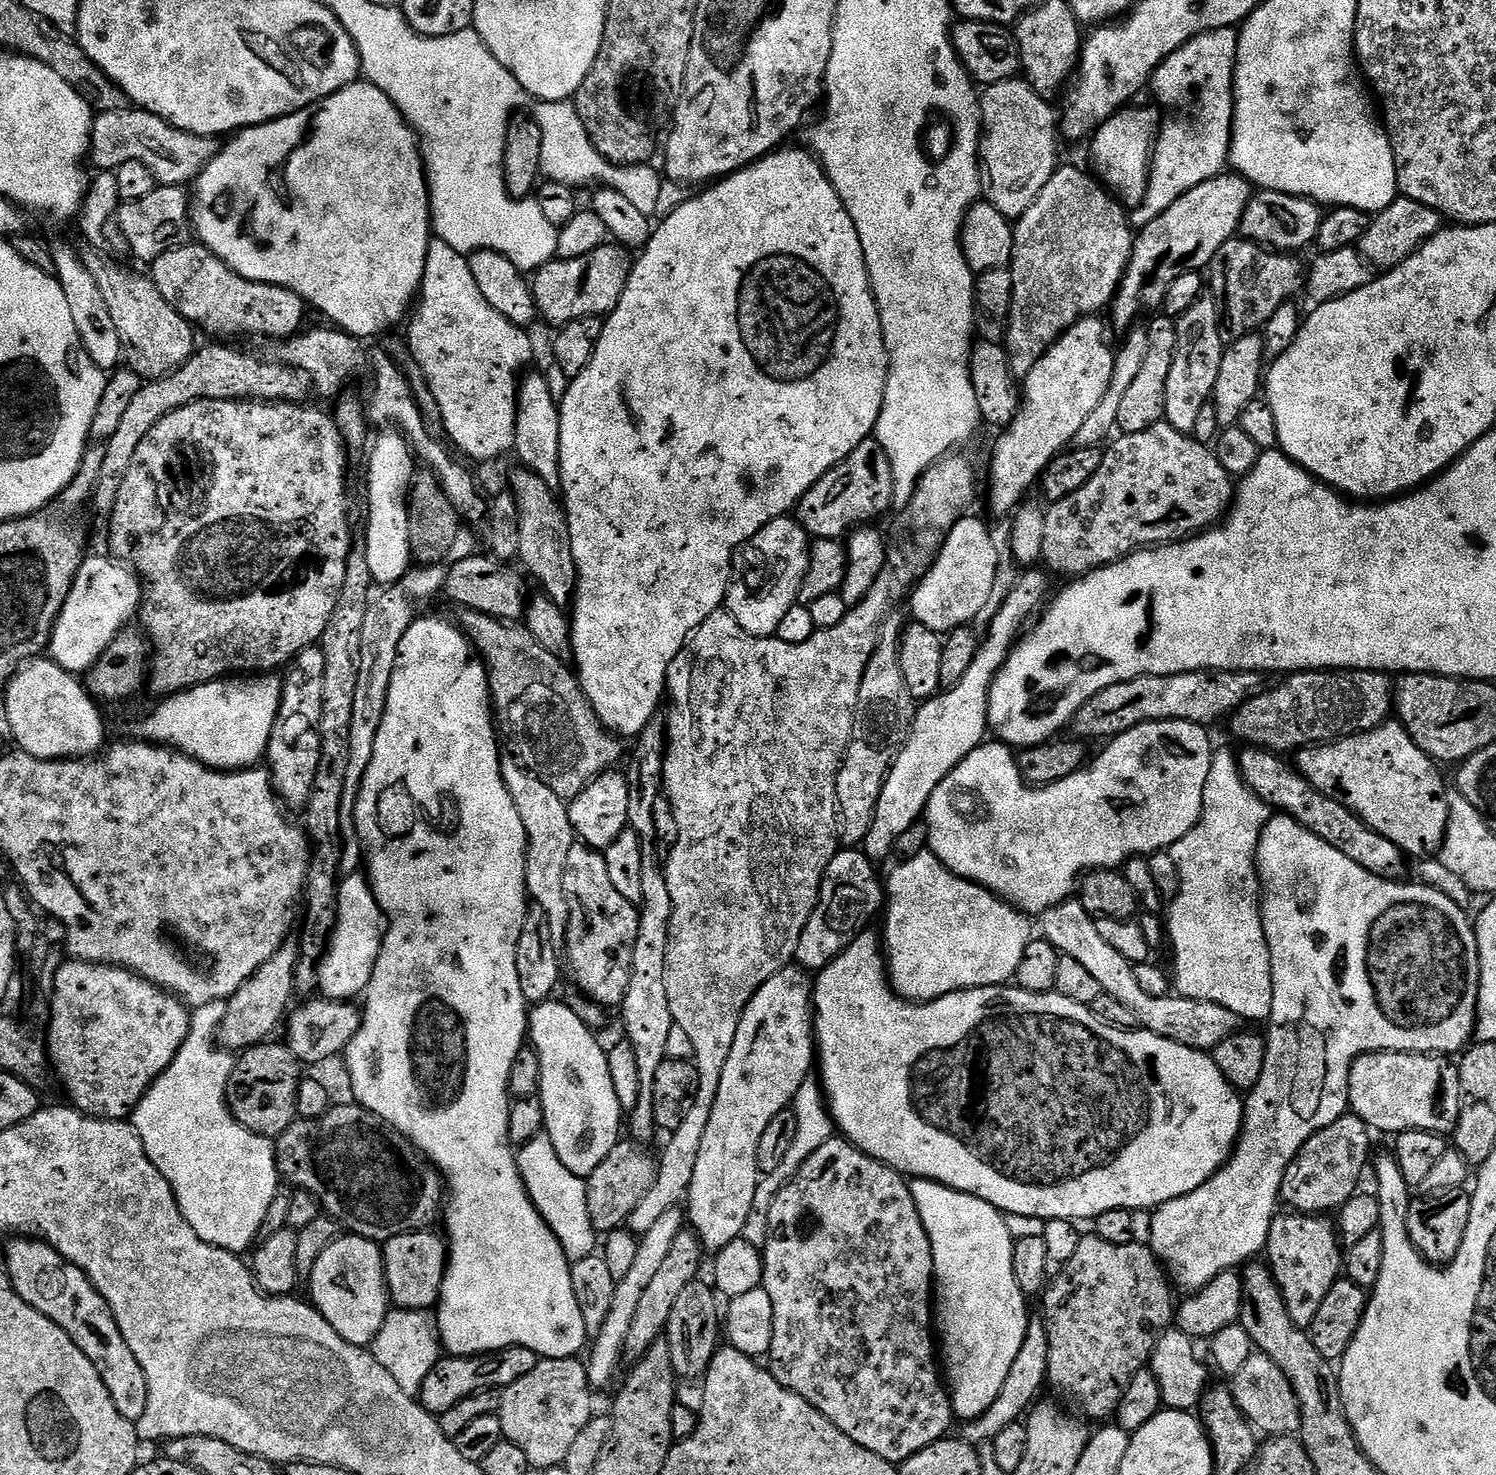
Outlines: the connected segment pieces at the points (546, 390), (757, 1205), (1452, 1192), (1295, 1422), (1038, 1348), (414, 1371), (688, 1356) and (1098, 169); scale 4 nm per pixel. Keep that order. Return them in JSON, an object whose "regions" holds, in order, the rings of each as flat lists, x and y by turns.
{"regions":[[[529,371,521,379,516,390,516,433,514,434,514,456,529,472,538,474,546,486,553,490,560,487,560,443,562,422,558,396,552,393,548,380,540,372]],[[809,1078,802,1082,802,1086,798,1086,798,1094,794,1094,790,1111,798,1122,798,1130,794,1133,794,1142,790,1142,790,1150,786,1150,782,1162,778,1162,778,1166,774,1166,774,1170,761,1175,760,1184,754,1190,754,1206,750,1206,750,1218,746,1218,743,1239,750,1241,759,1249,763,1249,768,1237,770,1206,774,1206,774,1198,778,1198,782,1186,789,1184,794,1178,794,1174,798,1174,798,1170,802,1170,802,1162,806,1162,806,1158,810,1158,810,1154,814,1154,814,1150,818,1150,818,1146,834,1139,834,1121,831,1112,828,1111,828,1102,819,1079]],[[1467,1187,1420,1194,1408,1201,1406,1226,1417,1252,1433,1266,1446,1266,1464,1247,1466,1230,1472,1227,1473,1193]],[[1259,1354,1252,1355,1238,1369,1238,1374,1231,1376,1230,1387,1234,1402,1257,1433,1268,1438,1296,1436,1299,1433,1302,1422,1300,1403,1286,1374,1274,1364,1270,1357]],[[1032,1318,1028,1321,1028,1329,1022,1338,1022,1350,1018,1350,1018,1358,1014,1358,1014,1366,1010,1366,1010,1374,1006,1374,1006,1382,1002,1382,1002,1390,998,1390,998,1398,990,1405,990,1410,977,1420,967,1421,963,1425,963,1439,970,1444,980,1445,987,1440,998,1438,999,1432,1006,1426,1017,1423,1037,1403,1039,1394,1046,1388,1048,1375,1048,1339,1043,1319]],[[401,1308,389,1311,388,1317,382,1322,382,1330,378,1330,376,1339,370,1345,374,1359,406,1390,406,1394,416,1396,420,1391,422,1382,426,1382,426,1374,442,1358,442,1345,438,1339,436,1325,428,1312,415,1312]],[[697,1278,682,1290,678,1303,668,1319,666,1339,670,1346,670,1362,677,1377,684,1382,699,1381,714,1358,716,1349,722,1344,722,1304,711,1283,703,1284]],[[1125,106,1115,112,1105,124,1096,129,1090,140,1093,168,1091,171,1128,210,1144,203,1144,195,1148,189,1148,170,1162,123,1161,113,1155,107,1132,107,1136,106]]]}

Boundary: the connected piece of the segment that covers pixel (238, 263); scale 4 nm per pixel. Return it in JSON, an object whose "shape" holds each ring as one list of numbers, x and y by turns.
{"shape":[[357,82,338,90,333,96,327,96,311,108,303,108,289,116,237,131,229,140,232,141,217,151,214,159,194,181,196,193,193,191,190,197,195,239,210,249,218,259,224,260,242,278,263,284,277,284,298,293,309,309,317,308,328,319,325,321,331,322,349,336,380,336,391,324,398,323,404,316,403,311,408,306,410,308,412,301,417,299,420,284,424,280,428,244,434,238,434,233,428,201,428,177,424,175,420,141,394,102,390,102,390,98,386,98,378,86]]}

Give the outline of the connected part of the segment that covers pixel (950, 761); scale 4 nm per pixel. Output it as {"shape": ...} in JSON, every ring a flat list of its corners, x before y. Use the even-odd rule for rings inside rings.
{"shape":[[1040,570,1021,571,1014,590,1010,590,998,614,990,622,988,632,981,639,978,654,974,662,970,662,970,670,966,670,966,678,962,678,958,686,943,689,917,707,912,729,908,731,906,742,900,747,896,761,888,771,882,794,878,798,878,806,874,810,872,825,862,845,862,851,869,860,881,862,880,860,889,859,893,855,895,839,925,815,928,800,936,787,952,773,958,762,962,762,962,758,966,758,975,748,985,743,986,733,989,731,990,686,996,672,1006,662,1026,625,1041,611,1042,605,1050,596,1047,580,1049,577,1043,571,1036,571]]}

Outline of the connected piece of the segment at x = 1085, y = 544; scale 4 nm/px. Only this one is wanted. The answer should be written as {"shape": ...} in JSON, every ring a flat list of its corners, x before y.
{"shape":[[1161,422,1138,434,1117,435,1107,445,1098,474,1094,474,1082,490,1074,490,1074,494,1062,498,1045,511,1046,538,1042,538,1040,558,1049,573,1068,576,1064,578,1079,578,1087,572,1118,562,1141,548,1175,544,1178,540,1207,532,1223,521,1233,503,1234,478,1226,466,1218,462,1215,451,1209,445,1198,442,1195,436]]}

